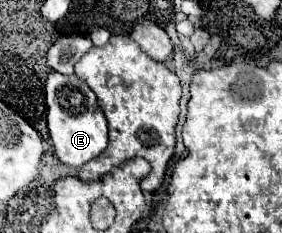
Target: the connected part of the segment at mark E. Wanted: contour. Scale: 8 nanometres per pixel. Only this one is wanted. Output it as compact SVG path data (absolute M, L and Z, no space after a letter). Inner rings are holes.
M50 71L46 79L46 105L48 105L48 133L54 145L54 153L60 163L70 167L82 167L84 163L96 159L108 145L106 117L96 103L94 91L76 75L62 75Z

